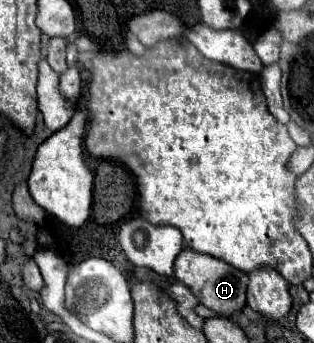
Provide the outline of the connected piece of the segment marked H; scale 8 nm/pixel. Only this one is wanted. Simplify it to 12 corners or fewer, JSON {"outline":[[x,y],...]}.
{"outline":[[195,250],[175,258],[175,278],[221,316],[245,308],[249,278]]}

